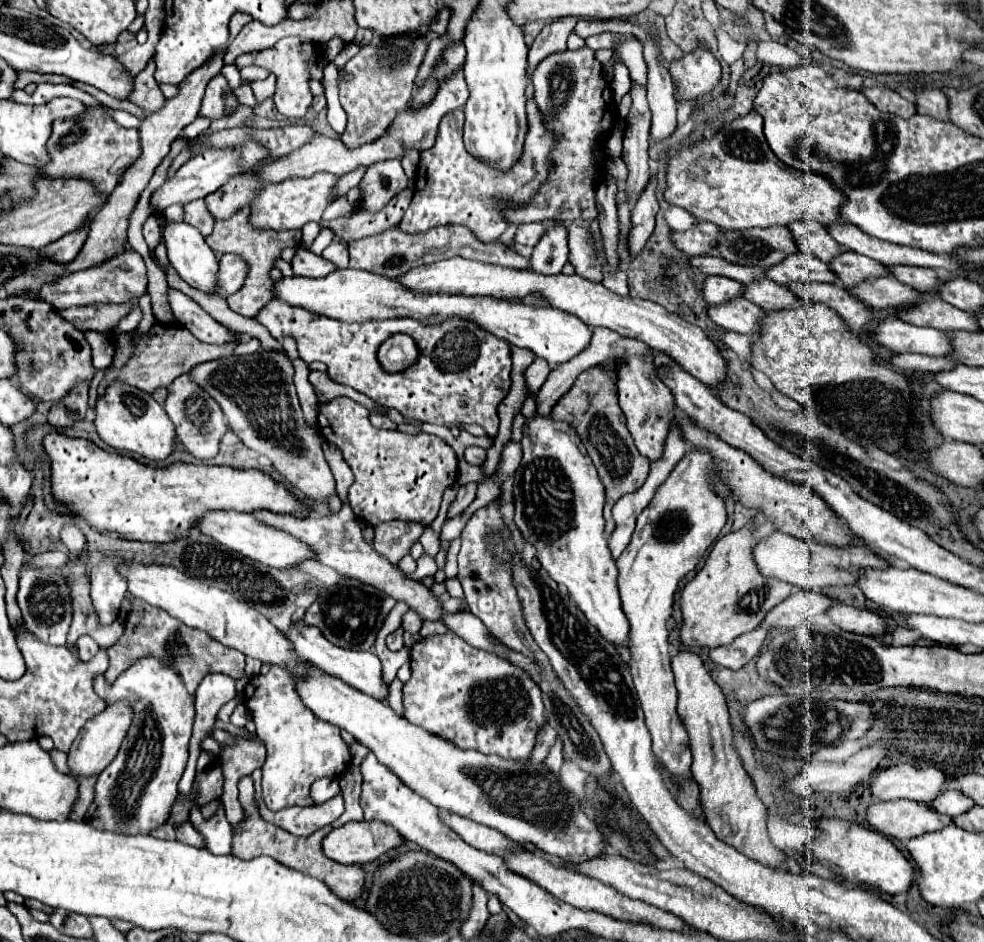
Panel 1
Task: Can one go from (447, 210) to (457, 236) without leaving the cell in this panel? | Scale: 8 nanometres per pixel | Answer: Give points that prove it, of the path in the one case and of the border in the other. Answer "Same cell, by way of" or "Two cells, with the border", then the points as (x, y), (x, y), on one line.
Two cells, with the border (427, 233), (438, 227), (459, 225), (466, 227), (467, 230), (471, 231), (471, 234), (475, 235), (475, 238), (479, 239), (479, 242), (484, 243)

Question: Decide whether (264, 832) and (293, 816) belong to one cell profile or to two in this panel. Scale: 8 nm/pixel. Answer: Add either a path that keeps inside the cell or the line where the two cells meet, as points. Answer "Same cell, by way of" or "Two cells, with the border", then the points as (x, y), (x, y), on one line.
Two cells, with the border (250, 776), (253, 779), (253, 786), (255, 788), (257, 810), (263, 820), (281, 827), (284, 831), (296, 837), (307, 837), (324, 827), (332, 826)

